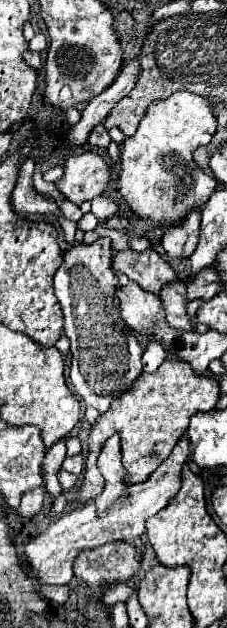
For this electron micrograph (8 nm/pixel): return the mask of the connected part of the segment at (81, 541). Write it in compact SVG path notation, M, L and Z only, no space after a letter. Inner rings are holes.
M185 432L181 442L175 444L175 450L171 452L171 456L149 476L149 480L143 484L131 484L125 490L125 498L121 498L111 508L107 508L107 512L97 514L95 504L89 502L83 508L63 514L61 518L51 522L51 526L47 530L43 530L35 538L31 538L25 544L23 562L31 566L39 584L49 584L49 586L69 584L73 578L73 560L77 558L77 554L83 548L95 548L95 546L101 546L107 542L117 542L117 540L131 542L131 540L139 538L145 532L147 518L151 518L159 510L163 510L171 502L171 498L179 492L181 468L187 462L187 458L189 458L189 438Z

